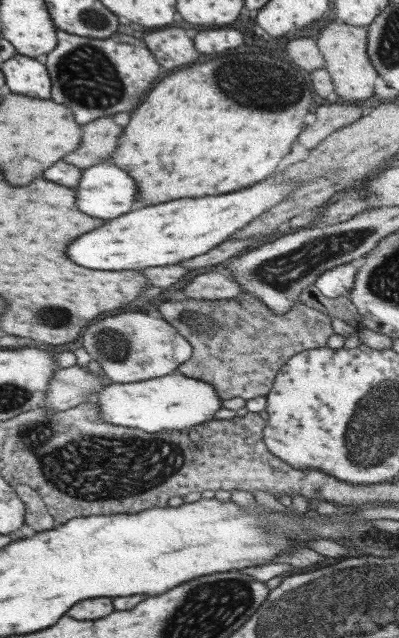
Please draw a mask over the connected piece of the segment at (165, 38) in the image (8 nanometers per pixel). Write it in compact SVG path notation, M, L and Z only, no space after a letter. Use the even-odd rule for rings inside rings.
M160 29L158 33L154 31L144 37L144 45L164 69L192 63L198 57L184 29Z

